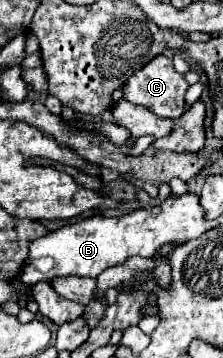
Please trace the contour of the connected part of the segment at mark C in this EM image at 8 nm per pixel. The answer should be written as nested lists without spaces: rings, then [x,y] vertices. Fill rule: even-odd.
[[[160,56],[160,58],[154,58],[152,62],[148,62],[148,66],[144,66],[144,70],[138,70],[136,74],[132,74],[132,78],[124,86],[124,100],[148,108],[158,118],[176,120],[184,114],[186,90],[188,90],[188,82],[184,80],[184,74],[178,74],[174,70],[174,64],[170,58]]]

